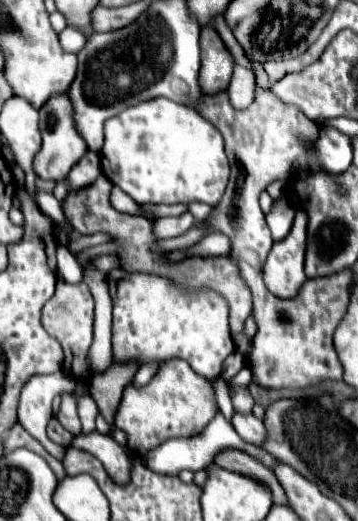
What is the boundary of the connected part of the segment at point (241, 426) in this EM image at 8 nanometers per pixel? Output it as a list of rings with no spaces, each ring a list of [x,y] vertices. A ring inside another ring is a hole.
[[[234,410],[232,414],[232,426],[238,432],[238,436],[250,444],[262,444],[266,438],[266,430],[262,426],[262,420],[258,420],[252,412],[250,414],[242,414],[238,410]]]

